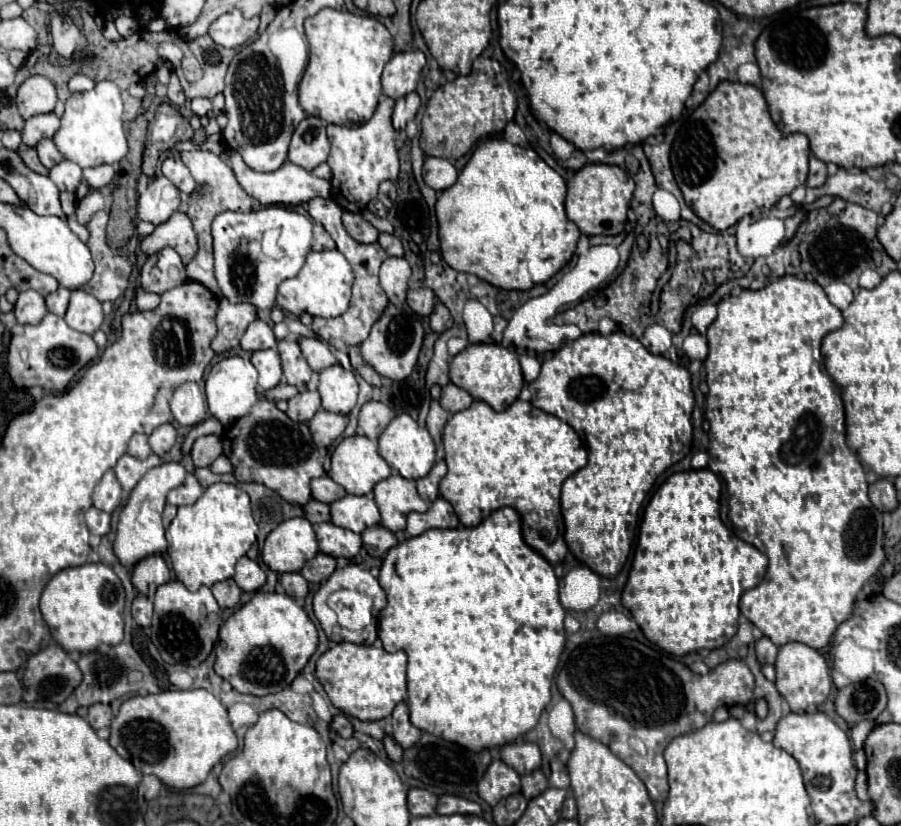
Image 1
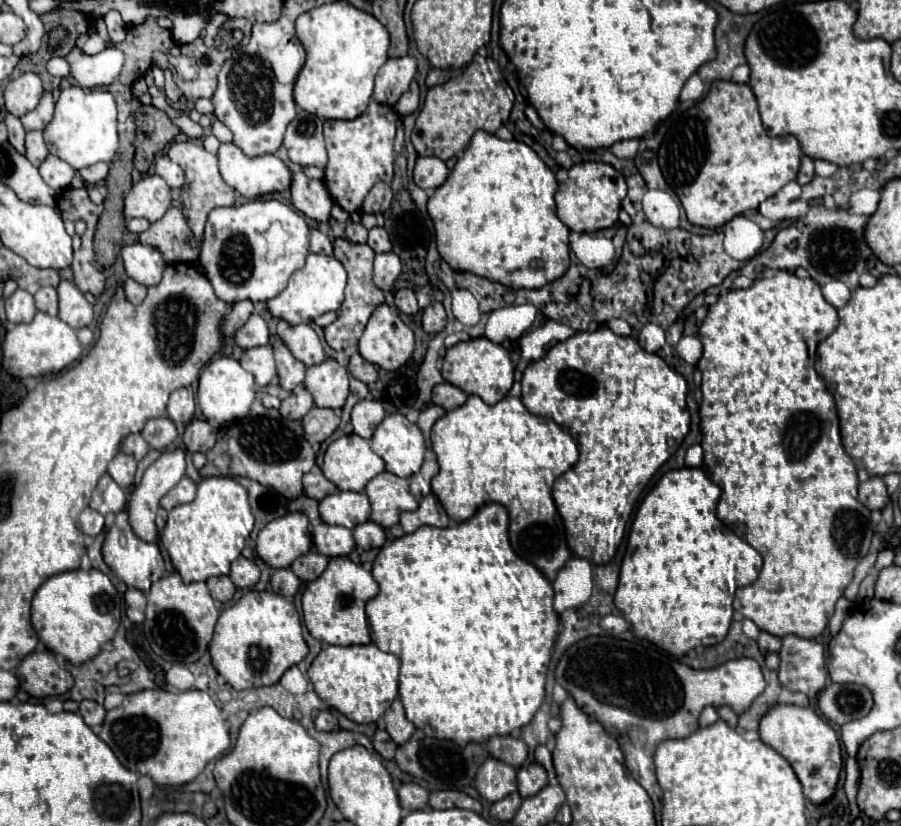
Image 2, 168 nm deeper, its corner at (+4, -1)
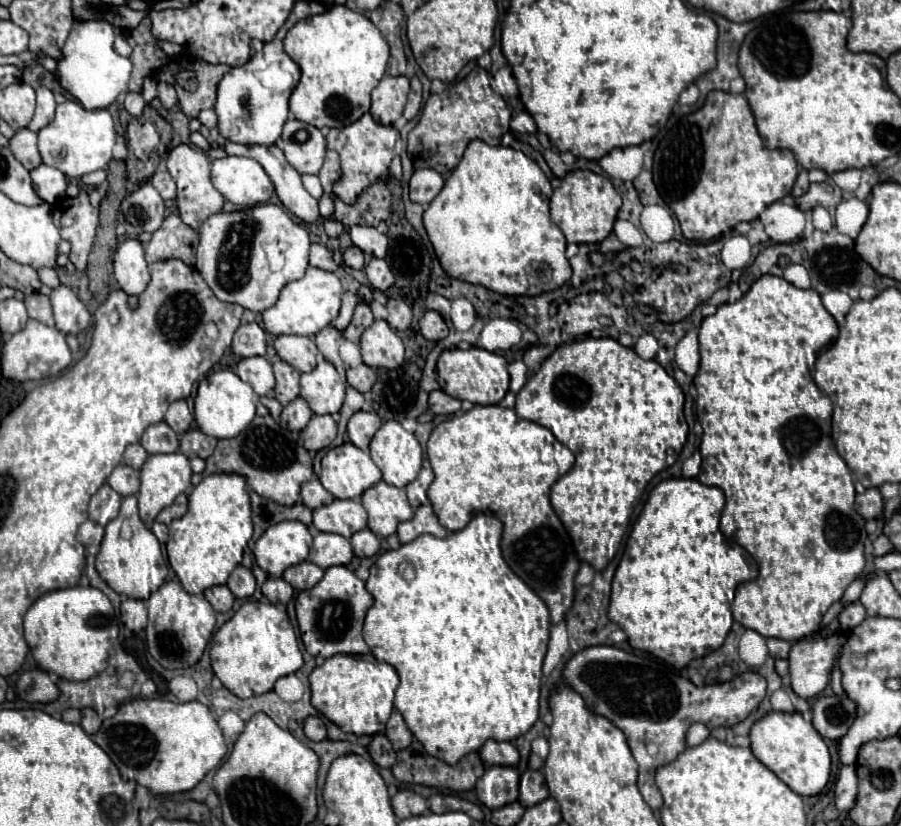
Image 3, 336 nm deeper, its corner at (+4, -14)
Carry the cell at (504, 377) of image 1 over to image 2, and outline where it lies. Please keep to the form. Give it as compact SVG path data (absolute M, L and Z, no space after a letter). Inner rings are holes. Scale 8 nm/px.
M473 338L467 342L459 342L453 348L447 348L443 360L443 378L445 382L461 388L465 394L479 396L485 404L493 406L501 402L511 386L513 386L513 360L510 352L499 344L493 344L487 338Z

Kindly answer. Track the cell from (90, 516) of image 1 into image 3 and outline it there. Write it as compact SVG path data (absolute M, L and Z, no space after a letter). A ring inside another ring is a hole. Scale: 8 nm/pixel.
M87 519L87 521L79 527L79 531L77 531L77 539L79 539L79 543L83 543L85 547L91 547L91 545L97 547L97 545L101 543L101 539L103 539L103 527L101 527L99 523Z

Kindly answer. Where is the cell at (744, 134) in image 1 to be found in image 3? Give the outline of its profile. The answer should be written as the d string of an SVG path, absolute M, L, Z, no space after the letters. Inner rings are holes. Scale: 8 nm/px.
M711 91L701 109L681 117L655 149L653 181L663 201L673 209L683 237L713 241L731 231L739 221L755 221L765 207L791 193L797 177L797 161L791 151L771 151L763 145L745 95Z

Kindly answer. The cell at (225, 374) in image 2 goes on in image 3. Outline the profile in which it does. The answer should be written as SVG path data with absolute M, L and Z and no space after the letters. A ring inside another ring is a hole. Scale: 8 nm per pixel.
M213 371L201 379L195 397L195 421L199 429L215 439L229 439L239 435L255 417L257 395L251 385L243 383L233 371Z

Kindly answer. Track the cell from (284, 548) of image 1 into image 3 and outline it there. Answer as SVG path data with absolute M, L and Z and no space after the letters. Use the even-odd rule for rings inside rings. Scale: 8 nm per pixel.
M283 521L269 527L255 543L255 561L271 577L307 559L311 549L311 533L299 521Z

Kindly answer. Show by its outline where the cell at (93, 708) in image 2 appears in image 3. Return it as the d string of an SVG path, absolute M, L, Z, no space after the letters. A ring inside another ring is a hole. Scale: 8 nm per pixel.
M83 709L81 715L83 715L81 727L83 727L89 735L93 735L95 731L99 731L99 727L101 727L101 717L99 717L93 709Z

